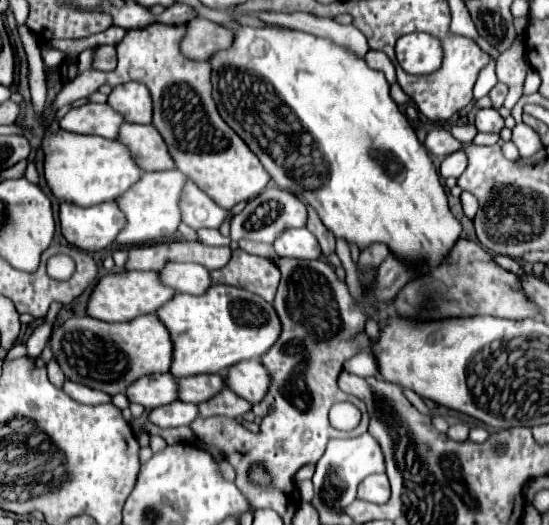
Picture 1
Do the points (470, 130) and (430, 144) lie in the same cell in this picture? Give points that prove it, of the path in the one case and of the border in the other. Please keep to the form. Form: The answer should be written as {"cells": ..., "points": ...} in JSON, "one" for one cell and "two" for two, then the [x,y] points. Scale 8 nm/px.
{"cells":"two","points":[[448,127],[448,130],[452,134],[452,137],[455,137],[458,141],[461,141],[464,145]]}

